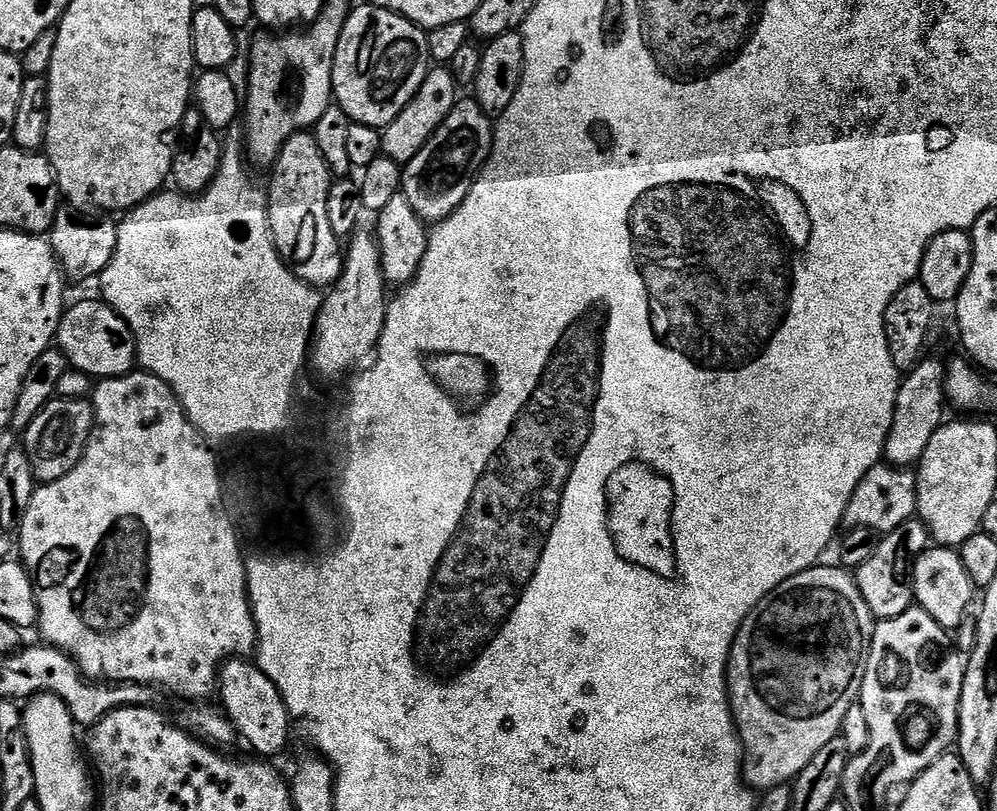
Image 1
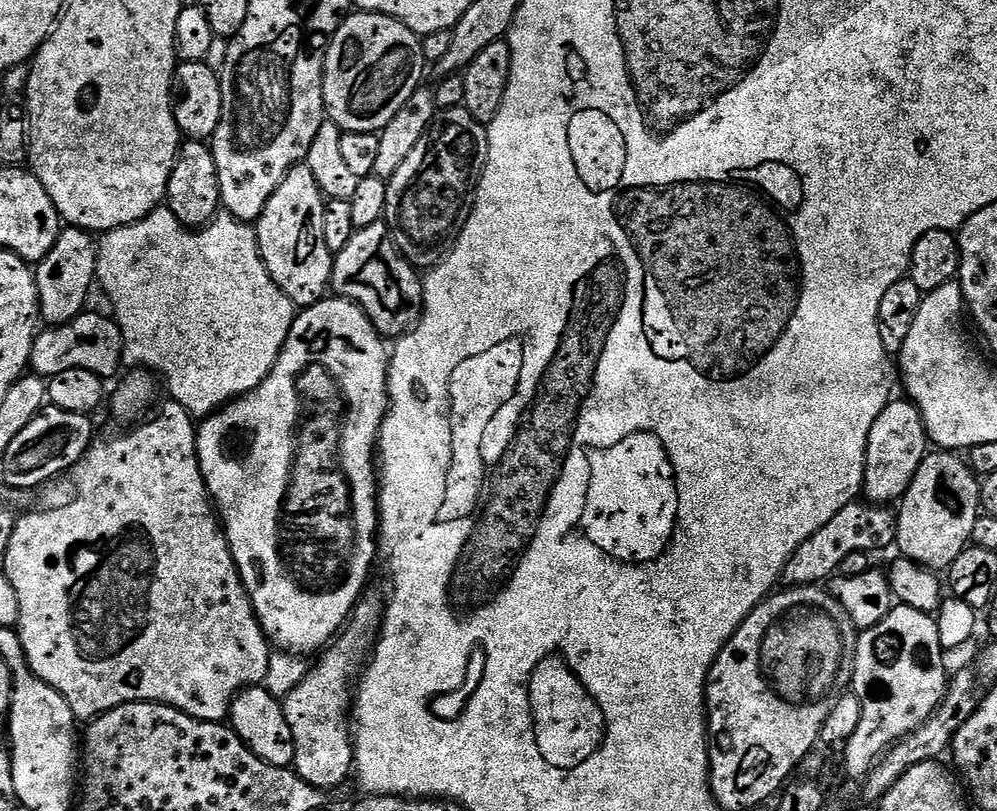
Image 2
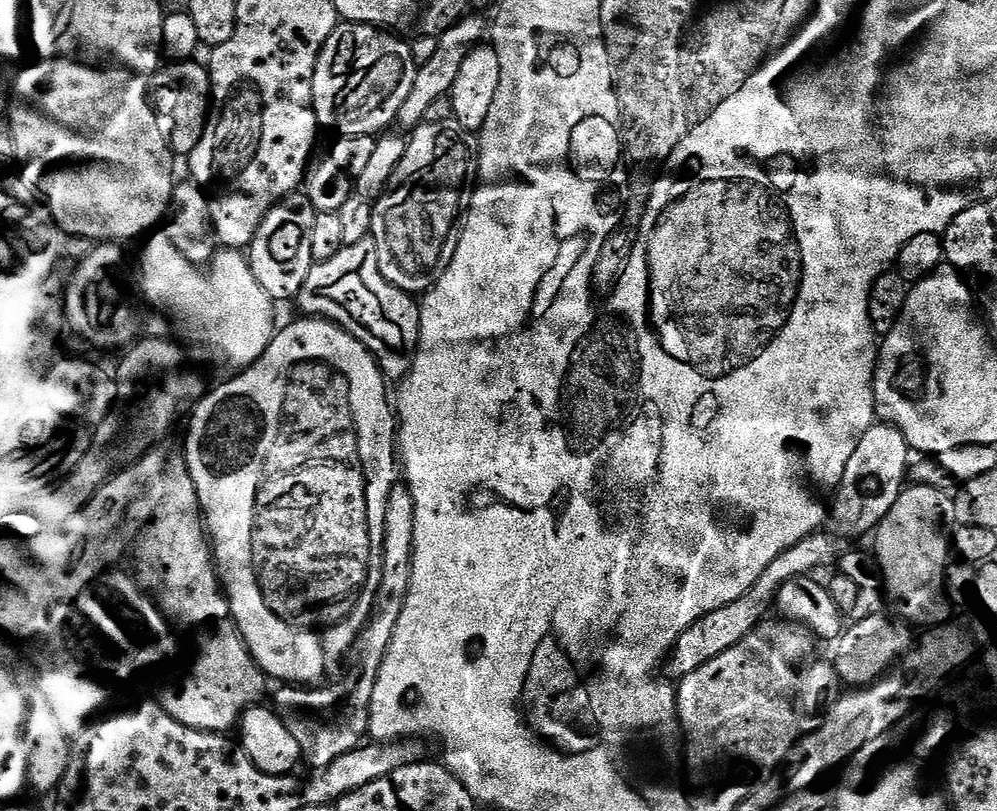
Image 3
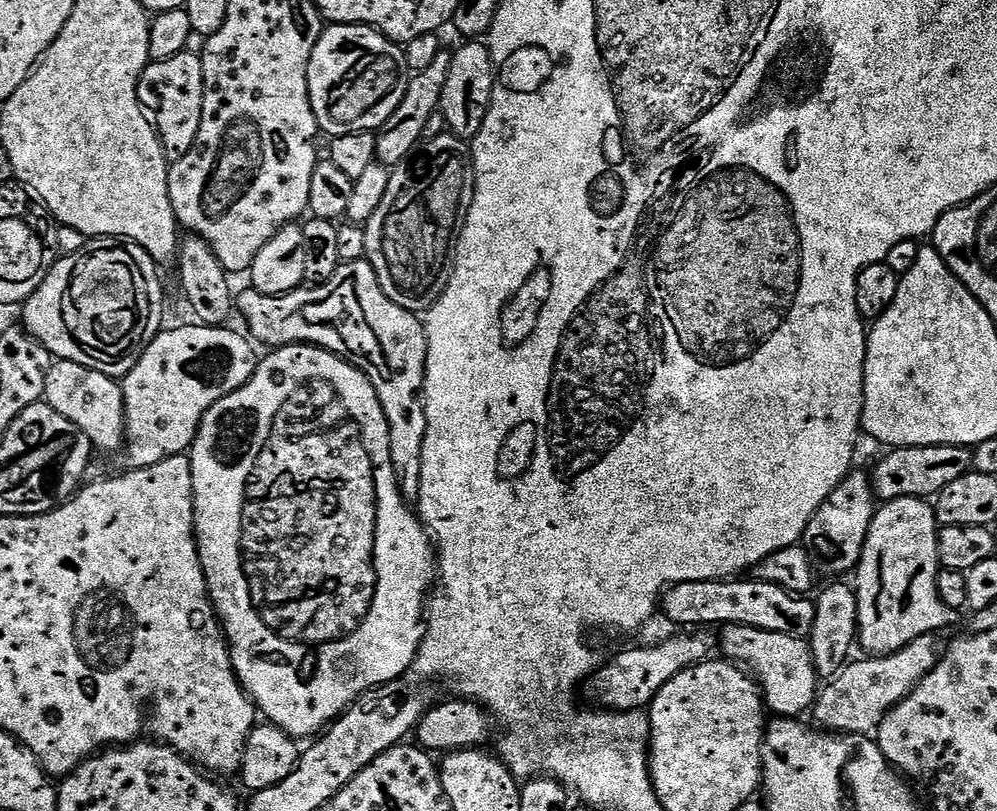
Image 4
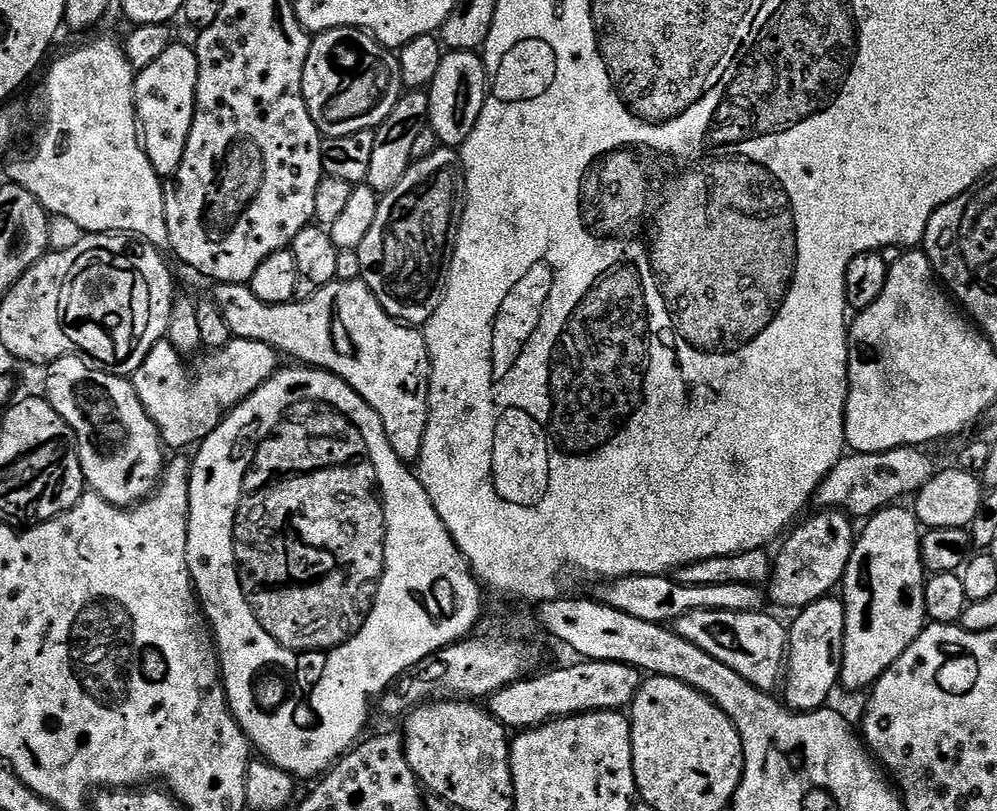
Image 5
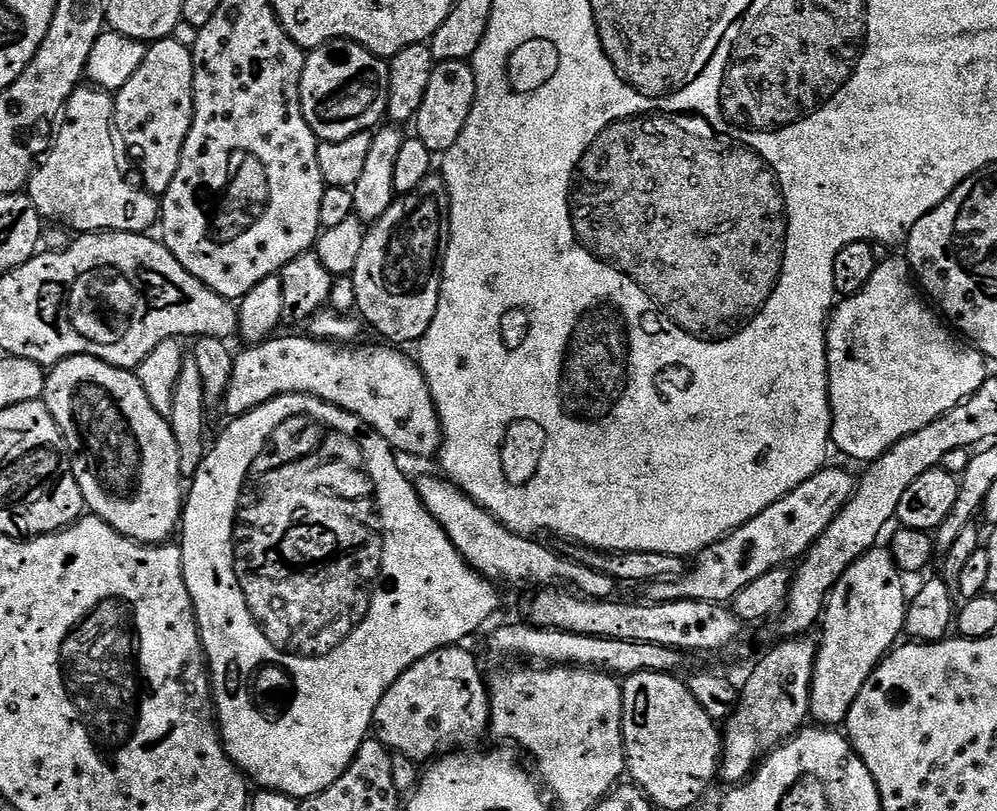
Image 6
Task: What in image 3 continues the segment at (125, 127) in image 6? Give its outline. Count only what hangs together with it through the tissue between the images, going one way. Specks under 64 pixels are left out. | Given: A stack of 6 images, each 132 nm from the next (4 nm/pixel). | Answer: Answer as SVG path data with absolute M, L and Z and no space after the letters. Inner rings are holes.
M168 62L152 76L148 95L153 108L170 125L167 137L173 153L190 153L198 142L202 142L204 128L208 125L211 90L212 81L207 67L195 62Z

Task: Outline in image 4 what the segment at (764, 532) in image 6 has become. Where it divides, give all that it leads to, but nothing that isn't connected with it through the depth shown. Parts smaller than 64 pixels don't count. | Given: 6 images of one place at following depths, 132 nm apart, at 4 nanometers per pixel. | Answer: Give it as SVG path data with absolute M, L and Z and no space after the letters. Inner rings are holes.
M935 444L934 446L922 446L921 448L894 448L876 464L876 469L871 469L870 479L872 491L876 493L876 499L880 502L897 500L898 498L935 498L940 491L950 482L962 478L972 471L972 448L957 446L955 444Z

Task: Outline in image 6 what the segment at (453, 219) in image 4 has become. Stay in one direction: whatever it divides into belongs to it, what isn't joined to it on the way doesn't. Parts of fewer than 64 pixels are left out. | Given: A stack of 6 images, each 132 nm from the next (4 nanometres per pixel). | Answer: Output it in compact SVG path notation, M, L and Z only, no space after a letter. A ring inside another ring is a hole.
M440 174L427 176L422 182L422 186L418 186L418 190L403 193L399 198L393 200L390 210L386 210L386 214L382 214L382 218L365 231L362 250L358 254L358 266L354 266L354 270L351 274L352 281L354 282L354 294L356 295L356 312L362 317L363 323L367 325L367 327L369 324L378 335L385 336L385 338L388 339L385 341L391 342L396 346L405 346L404 344L410 343L411 340L412 343L418 342L426 334L426 330L430 330L430 322L438 310L440 279L444 277L444 255L448 249L448 239L451 233L448 183L445 182L443 175Z

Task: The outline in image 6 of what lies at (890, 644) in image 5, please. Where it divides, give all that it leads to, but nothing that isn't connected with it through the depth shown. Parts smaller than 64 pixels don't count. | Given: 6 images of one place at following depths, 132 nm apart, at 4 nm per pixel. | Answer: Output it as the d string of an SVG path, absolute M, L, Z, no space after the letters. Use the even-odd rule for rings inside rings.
M877 546L855 560L832 589L822 617L824 633L818 637L813 668L810 715L813 721L824 726L843 725L870 674L897 647L910 599L909 593L904 593L903 579L891 551Z

